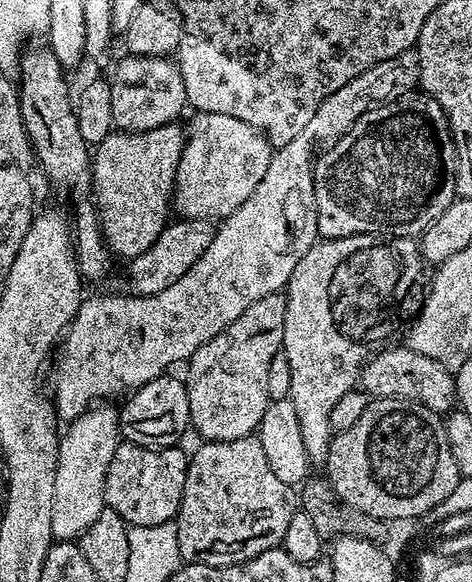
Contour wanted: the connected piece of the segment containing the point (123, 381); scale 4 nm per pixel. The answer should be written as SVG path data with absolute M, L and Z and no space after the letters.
M418 51L402 52L400 56L394 56L385 62L377 62L377 66L369 66L369 70L365 70L365 74L357 74L357 78L353 78L353 82L341 86L341 90L329 94L329 98L325 98L325 102L321 102L321 106L317 106L317 114L313 114L313 118L309 118L309 126L305 126L305 130L301 130L301 134L297 134L297 138L293 138L293 142L280 144L272 151L269 170L265 170L265 176L261 178L261 182L257 182L257 188L253 190L253 194L249 194L249 198L245 198L245 202L241 202L241 206L237 206L237 210L233 210L233 214L226 216L222 223L220 223L223 224L220 228L218 225L214 229L205 254L201 254L199 261L184 276L177 278L177 282L173 282L173 286L165 286L165 290L161 290L156 296L130 294L131 296L95 296L92 300L91 297L84 299L83 303L79 305L77 314L71 320L71 324L66 332L63 333L61 343L57 348L57 355L53 360L53 376L55 372L55 396L53 395L53 403L58 419L63 422L73 421L82 412L92 407L93 402L102 401L104 398L111 398L107 396L115 396L118 392L124 391L123 393L126 393L128 390L140 388L145 382L164 375L168 371L167 364L175 364L178 360L183 360L182 362L190 361L191 356L198 348L205 346L205 342L217 338L217 334L221 334L221 330L225 330L230 324L237 322L237 318L241 318L241 314L245 314L245 310L249 306L253 306L253 302L257 302L257 298L265 298L265 294L283 292L286 289L289 278L293 274L293 270L297 270L297 262L301 262L301 258L305 258L305 254L309 254L311 247L320 239L319 227L317 226L317 212L315 210L315 170L313 167L311 144L317 143L318 140L327 140L326 142L338 140L339 137L344 136L349 131L353 126L353 122L357 122L357 118L361 118L361 114L367 112L372 102L393 100L418 88Z

